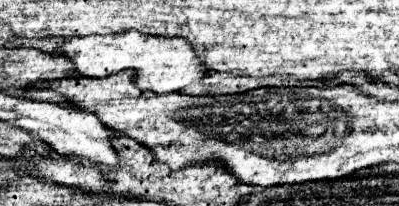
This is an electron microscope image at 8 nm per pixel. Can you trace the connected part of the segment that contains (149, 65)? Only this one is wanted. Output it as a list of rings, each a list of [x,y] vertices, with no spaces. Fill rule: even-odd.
[[[124,31],[122,35],[86,35],[66,39],[54,55],[64,55],[74,63],[76,73],[84,77],[106,77],[110,73],[120,73],[124,69],[134,71],[136,87],[154,93],[180,91],[190,83],[198,83],[206,77],[206,67],[198,63],[194,49],[184,39],[162,39],[148,37],[138,31]]]

